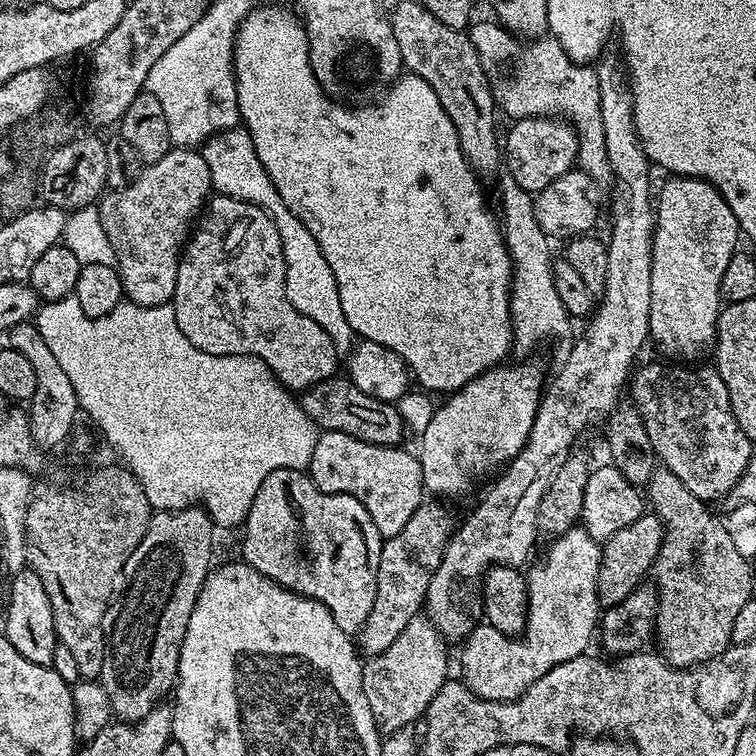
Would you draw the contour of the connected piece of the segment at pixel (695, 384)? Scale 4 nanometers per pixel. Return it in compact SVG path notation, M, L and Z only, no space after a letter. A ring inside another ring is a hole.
M663 363L637 367L630 380L631 399L642 414L657 461L678 474L699 500L727 497L754 455L754 441L742 434L734 418L726 382L712 366Z

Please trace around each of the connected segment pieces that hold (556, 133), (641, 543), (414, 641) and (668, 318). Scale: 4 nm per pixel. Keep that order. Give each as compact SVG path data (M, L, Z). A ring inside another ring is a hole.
M530 116L517 119L511 126L508 148L506 144L506 172L518 186L522 186L522 190L533 194L541 192L554 182L554 178L562 178L562 174L573 171L579 154L579 138L567 119Z
M655 514L638 517L630 526L622 526L618 534L603 541L600 553L600 569L596 575L596 589L601 605L611 606L622 602L630 593L641 587L643 576L651 573L653 564L660 557L664 541L664 523Z
M421 614L412 619L410 626L406 626L406 630L402 630L402 634L394 638L393 644L382 650L382 654L371 657L364 664L362 690L366 694L366 702L370 702L370 714L374 714L374 722L381 733L397 732L415 725L415 720L417 723L423 717L431 700L442 689L444 681L449 679L447 647L449 648L449 645L440 631L433 626L427 615Z
M677 176L668 178L664 189L659 189L658 199L654 204L656 213L656 230L652 233L652 265L650 266L650 326L648 335L651 343L657 344L665 352L667 359L672 362L700 362L704 355L711 353L716 346L716 323L720 317L722 297L720 287L722 286L722 274L726 274L726 266L730 266L730 258L733 252L737 251L736 239L741 239L740 224L734 218L734 210L726 206L726 198L712 185L709 180L699 180L693 176Z

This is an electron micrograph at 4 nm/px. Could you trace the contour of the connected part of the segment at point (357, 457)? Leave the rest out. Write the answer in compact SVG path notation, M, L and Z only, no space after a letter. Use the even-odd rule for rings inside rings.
M321 431L306 472L312 477L314 486L318 486L318 490L326 494L350 494L358 498L358 502L366 506L366 514L374 518L374 526L378 526L380 535L385 538L398 534L398 530L402 530L402 526L410 522L414 510L418 510L418 506L426 500L422 466L413 453L411 456L404 446L367 444L366 441L354 438L345 432Z

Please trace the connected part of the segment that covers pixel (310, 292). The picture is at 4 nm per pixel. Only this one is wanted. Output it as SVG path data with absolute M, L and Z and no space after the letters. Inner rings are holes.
M237 126L210 137L202 145L202 155L210 172L213 193L243 198L247 204L259 204L271 215L286 262L286 298L290 298L294 310L318 322L318 326L330 334L337 353L351 352L354 333L350 322L346 322L346 314L342 314L342 302L338 298L338 286L330 270L330 262L326 262L314 234L310 234L300 219L285 204L281 204L274 182L270 182L270 174L266 174L266 166L258 160L258 150L254 150L248 129Z

